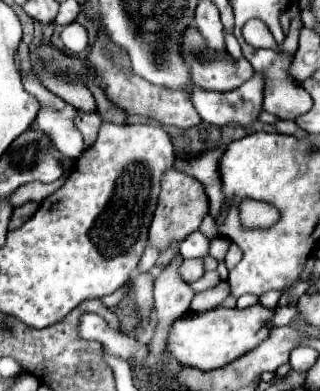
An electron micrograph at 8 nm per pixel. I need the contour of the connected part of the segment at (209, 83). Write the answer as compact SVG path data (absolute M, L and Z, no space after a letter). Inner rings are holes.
M188 27L182 35L182 41L180 41L180 55L184 59L184 63L188 65L190 69L190 81L192 85L200 87L200 89L208 89L208 91L232 91L236 87L240 87L244 81L248 81L254 71L252 71L252 65L240 57L240 59L234 59L230 55L222 55L218 53L216 49L210 49L206 39L200 35L200 31L196 27Z

